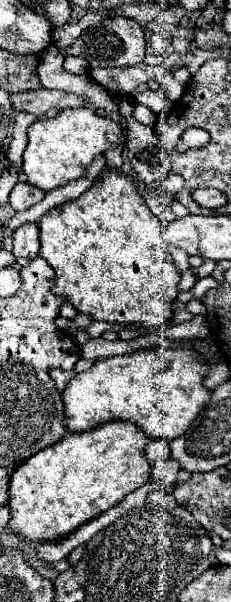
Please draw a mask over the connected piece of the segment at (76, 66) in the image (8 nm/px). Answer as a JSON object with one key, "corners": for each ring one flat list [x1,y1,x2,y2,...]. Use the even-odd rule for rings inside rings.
{"corners":[[66,56,63,67,68,73,74,73,74,75,86,75,88,73,88,63,82,57]]}

